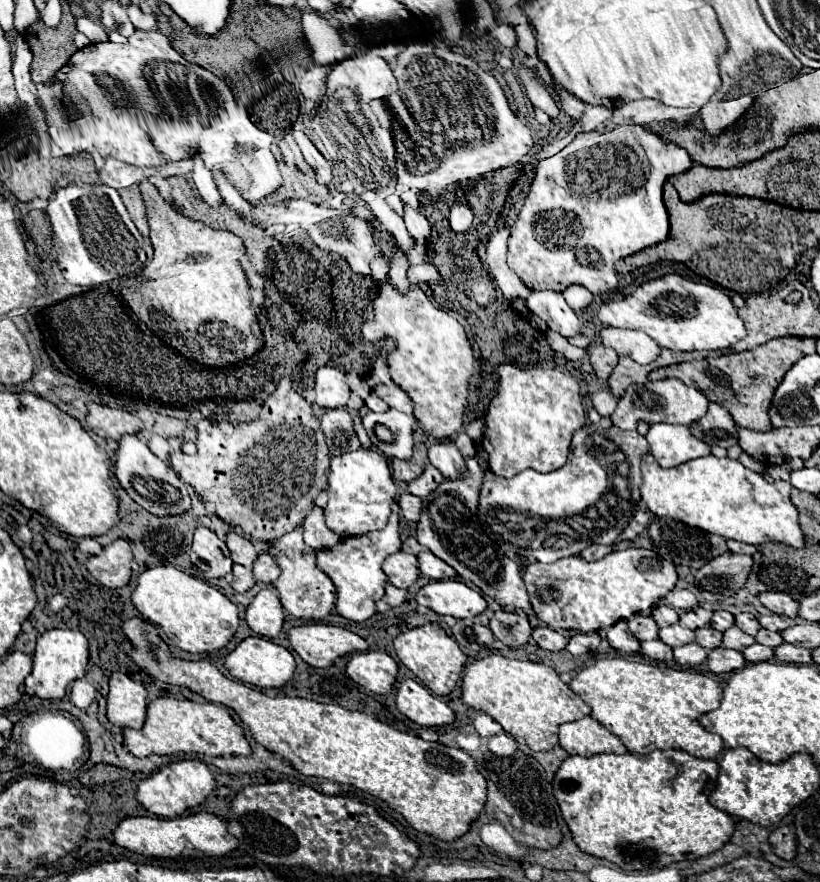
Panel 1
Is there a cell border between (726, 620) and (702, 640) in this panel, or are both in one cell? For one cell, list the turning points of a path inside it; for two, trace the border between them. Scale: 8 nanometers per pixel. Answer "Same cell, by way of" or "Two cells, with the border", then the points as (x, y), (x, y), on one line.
Two cells, with the border (710, 625), (713, 628), (715, 628), (715, 630), (718, 630), (719, 632), (723, 633)

